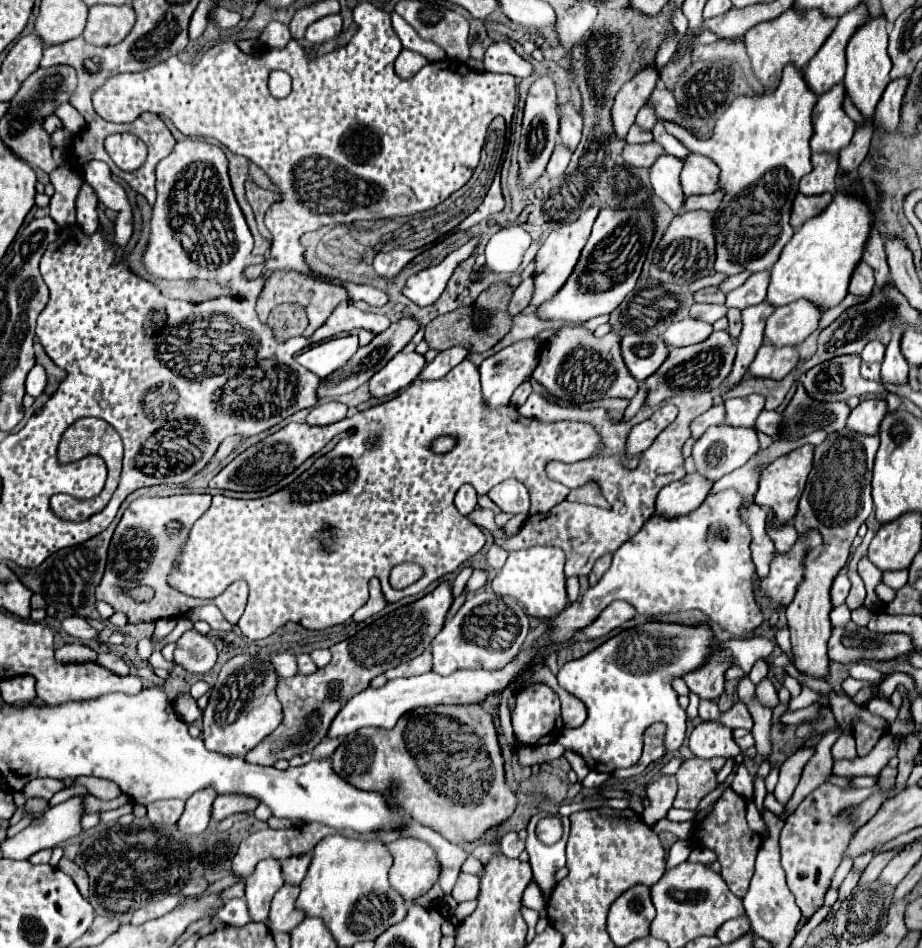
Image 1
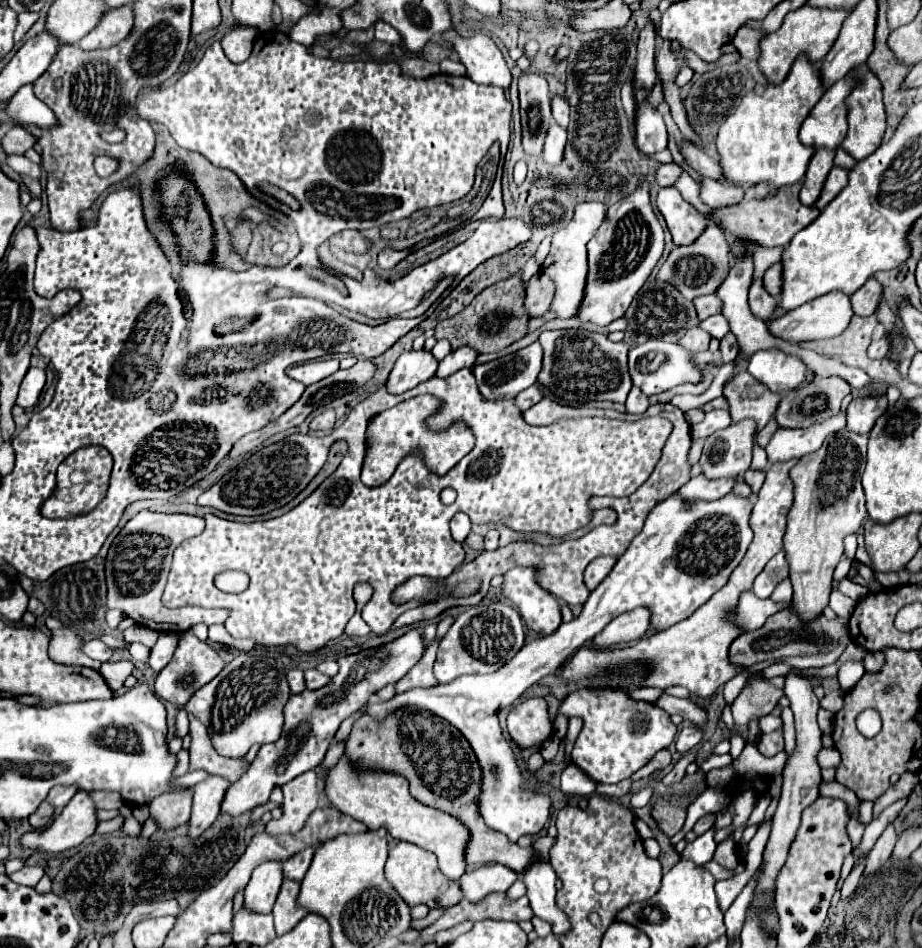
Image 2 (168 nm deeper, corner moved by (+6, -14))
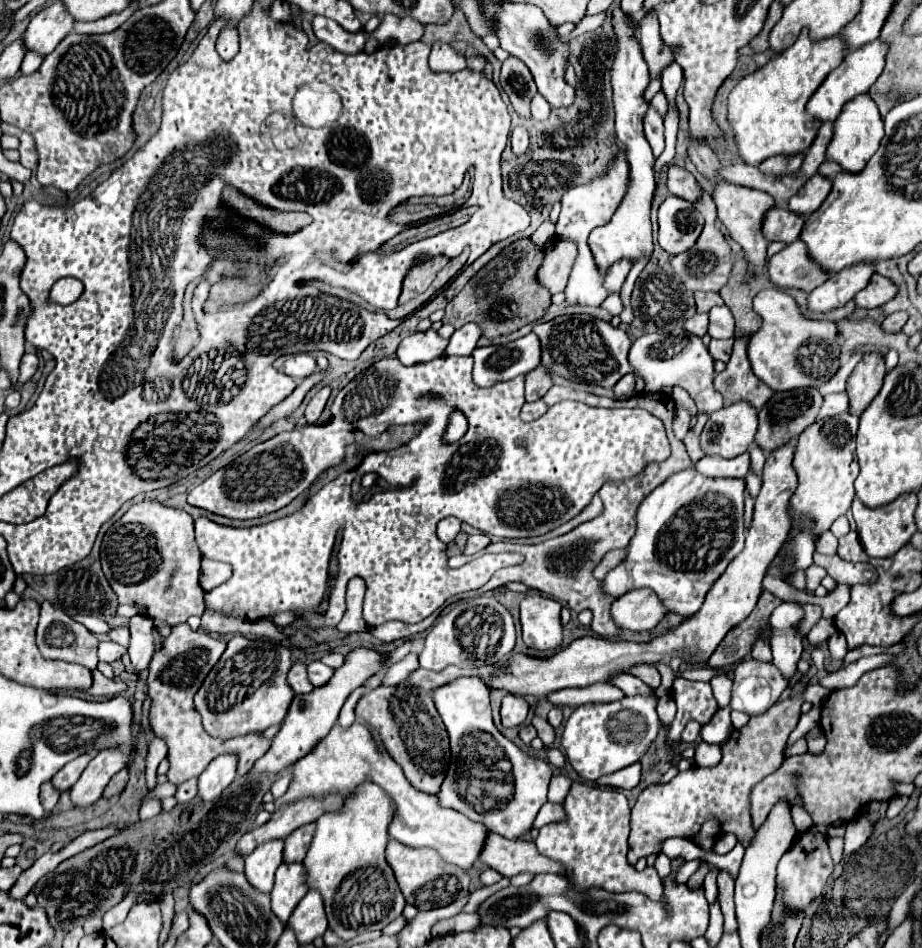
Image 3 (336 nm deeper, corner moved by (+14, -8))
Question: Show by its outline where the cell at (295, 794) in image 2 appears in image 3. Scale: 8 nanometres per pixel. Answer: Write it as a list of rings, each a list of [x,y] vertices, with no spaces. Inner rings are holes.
[[[289,769],[289,771],[285,771],[285,773],[283,773],[275,783],[273,783],[273,787],[271,787],[273,797],[275,797],[275,799],[277,799],[277,797],[281,797],[281,795],[289,789],[291,781],[293,781],[293,773],[291,773],[291,769]]]

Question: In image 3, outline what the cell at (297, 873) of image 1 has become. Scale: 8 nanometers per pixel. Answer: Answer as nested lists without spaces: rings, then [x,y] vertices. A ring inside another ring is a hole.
[[[309,823],[309,825],[303,825],[297,831],[293,831],[289,837],[285,837],[285,849],[283,849],[285,863],[301,863],[303,861],[307,849],[309,849],[313,831],[315,831],[315,823]]]

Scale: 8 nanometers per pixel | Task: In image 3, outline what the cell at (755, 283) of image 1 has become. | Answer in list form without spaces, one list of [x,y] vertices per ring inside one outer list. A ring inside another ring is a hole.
[[[801,241],[789,243],[785,249],[769,257],[767,275],[779,289],[801,289],[801,291],[813,291],[829,277],[827,273],[817,269],[813,261],[809,261],[807,247]]]

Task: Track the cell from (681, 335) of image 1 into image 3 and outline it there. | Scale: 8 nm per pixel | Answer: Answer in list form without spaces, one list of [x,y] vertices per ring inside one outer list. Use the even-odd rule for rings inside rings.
[[[707,313],[703,315],[693,315],[691,319],[685,321],[685,331],[695,333],[697,337],[703,337],[707,333]]]

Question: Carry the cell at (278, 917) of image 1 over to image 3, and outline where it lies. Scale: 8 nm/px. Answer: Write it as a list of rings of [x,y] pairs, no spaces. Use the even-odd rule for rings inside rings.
[[[283,863],[275,875],[275,887],[271,891],[271,909],[281,923],[287,923],[297,903],[305,897],[307,887],[303,879],[301,863]]]

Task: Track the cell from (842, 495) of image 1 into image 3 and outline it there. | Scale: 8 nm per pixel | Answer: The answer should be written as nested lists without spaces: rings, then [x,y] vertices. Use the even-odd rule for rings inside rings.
[[[841,413],[823,421],[813,423],[799,435],[799,443],[793,457],[793,469],[797,471],[799,485],[789,501],[791,527],[801,527],[801,531],[811,531],[815,539],[829,531],[831,523],[851,509],[855,499],[855,479],[859,475],[859,465],[855,457],[855,435],[859,417],[851,413]]]

